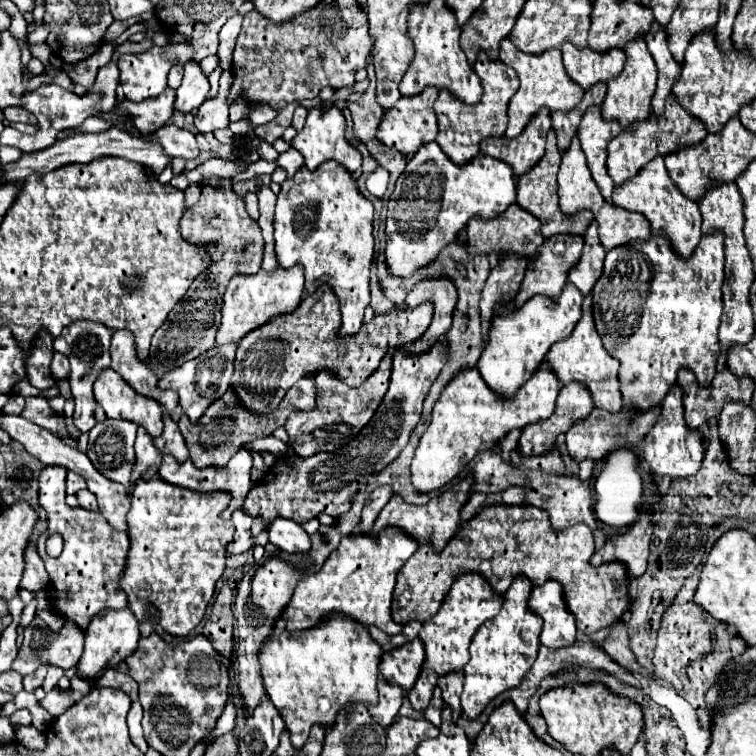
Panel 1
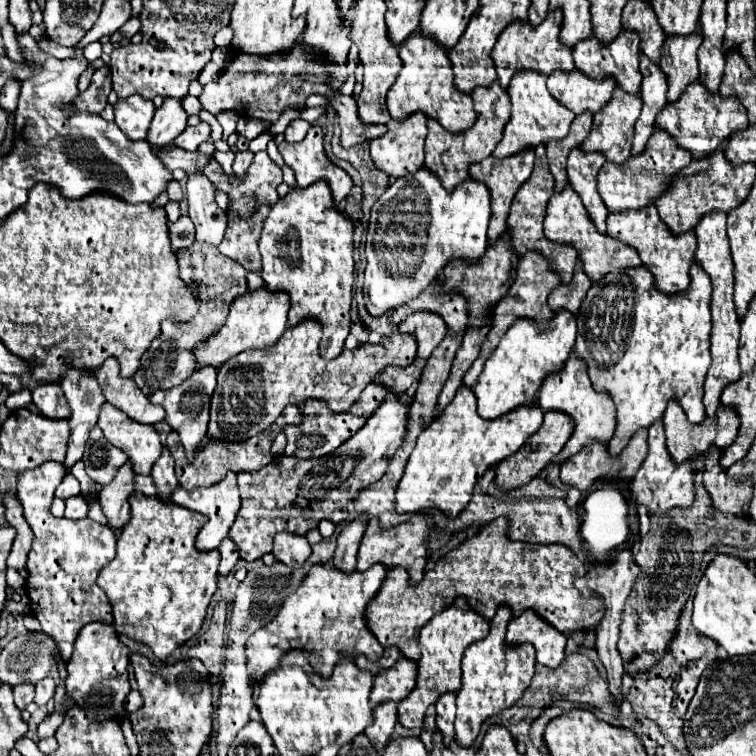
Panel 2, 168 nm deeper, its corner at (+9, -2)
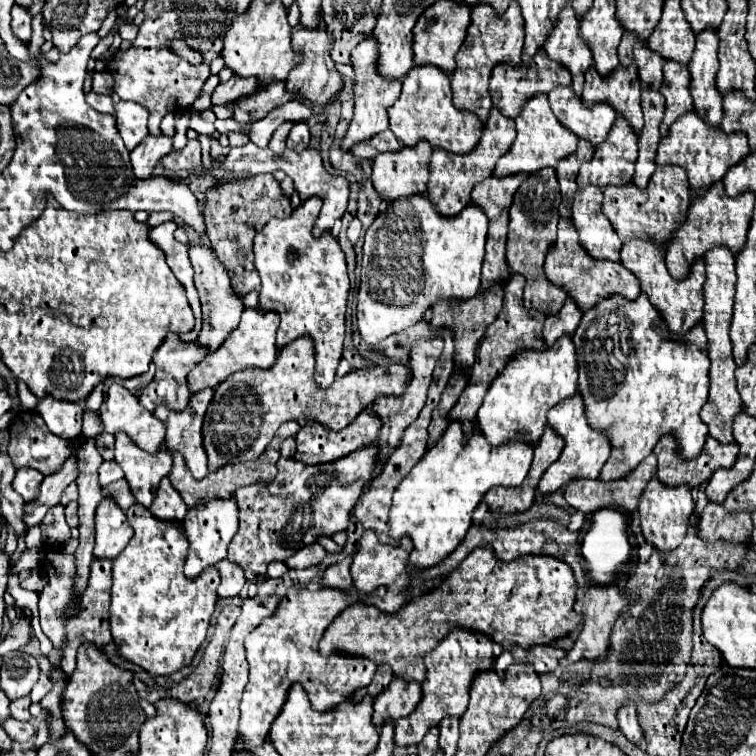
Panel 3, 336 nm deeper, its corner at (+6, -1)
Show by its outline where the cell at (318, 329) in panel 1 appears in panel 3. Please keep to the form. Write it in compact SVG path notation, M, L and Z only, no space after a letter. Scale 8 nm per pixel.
M305 335L285 345L279 351L273 367L245 367L227 377L221 385L217 385L203 425L203 445L209 457L209 471L219 469L221 465L229 465L229 461L257 459L277 433L279 425L289 419L321 421L331 429L343 429L357 417L361 409L371 405L379 395L405 393L411 381L411 367L407 363L355 369L343 377L337 377L329 389L319 389L313 381L313 373L313 341Z

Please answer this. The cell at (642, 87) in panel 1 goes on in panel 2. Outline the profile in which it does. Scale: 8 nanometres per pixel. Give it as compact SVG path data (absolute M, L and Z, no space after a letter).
M616 88L612 100L594 116L592 120L592 132L586 138L586 142L582 144L584 152L602 152L606 156L608 162L614 164L622 164L630 158L630 146L632 146L632 134L634 134L634 122L640 114L642 108L642 100L640 96L632 96L626 94L624 90Z

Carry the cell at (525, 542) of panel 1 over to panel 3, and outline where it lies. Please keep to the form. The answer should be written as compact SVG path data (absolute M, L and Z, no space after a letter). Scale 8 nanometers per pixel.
M489 545L473 549L463 563L447 575L439 587L419 595L397 613L383 613L375 605L357 601L337 615L337 621L325 631L321 653L343 651L373 659L377 665L389 663L393 671L405 677L413 657L421 659L439 637L453 625L467 625L479 633L489 633L493 641L509 649L513 643L531 647L551 643L571 633L583 617L573 611L577 581L573 569L551 555L523 555L509 563L499 561Z

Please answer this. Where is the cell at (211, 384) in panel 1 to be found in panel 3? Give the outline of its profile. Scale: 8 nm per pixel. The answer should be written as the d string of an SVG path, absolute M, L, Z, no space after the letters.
M207 387L199 393L193 393L187 409L183 411L171 411L165 405L159 405L155 409L155 415L167 427L167 435L165 435L167 447L171 451L179 451L185 457L185 463L195 479L201 479L209 473L201 427L203 427L203 417L213 397L213 391L215 391L213 387Z

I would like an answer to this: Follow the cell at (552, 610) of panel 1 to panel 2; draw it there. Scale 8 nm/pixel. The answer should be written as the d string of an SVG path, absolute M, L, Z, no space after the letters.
M530 610L520 618L512 618L506 632L508 646L528 644L528 642L536 648L538 664L544 664L548 668L558 668L560 662L564 660L566 636L554 630L544 620L536 618L536 614L532 614Z

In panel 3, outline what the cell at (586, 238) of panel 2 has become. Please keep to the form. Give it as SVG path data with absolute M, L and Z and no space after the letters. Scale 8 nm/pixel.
M561 217L559 219L559 229L557 229L557 239L551 245L547 259L545 259L545 275L549 281L563 285L579 305L579 309L587 311L593 307L601 297L609 297L613 293L621 293L627 299L633 299L641 293L639 279L635 273L629 273L629 269L621 261L609 261L609 259L595 259L587 253L587 249L579 243L579 233L571 217Z

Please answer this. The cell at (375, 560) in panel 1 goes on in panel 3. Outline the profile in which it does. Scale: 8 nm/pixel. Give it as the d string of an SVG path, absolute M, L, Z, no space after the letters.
M293 587L287 591L287 597L281 599L275 613L263 619L261 625L247 635L245 649L249 661L249 683L241 699L239 739L243 739L247 745L259 745L263 739L267 739L269 727L277 717L277 711L281 711L287 689L293 683L301 683L305 687L311 705L317 711L327 711L355 689L369 685L377 671L375 661L347 653L331 653L329 657L319 653L319 641L323 639L325 629L351 603L351 599L351 591L335 587L321 587L317 591Z

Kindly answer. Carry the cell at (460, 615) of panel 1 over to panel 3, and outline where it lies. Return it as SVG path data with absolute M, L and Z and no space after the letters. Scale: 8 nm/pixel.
M453 627L441 641L439 645L425 655L425 665L427 665L427 677L423 681L423 697L417 709L395 721L395 743L397 745L411 745L411 743L421 743L423 735L429 731L429 727L439 725L439 721L447 715L457 715L461 717L467 709L469 701L469 685L475 677L477 671L489 669L493 663L493 657L499 653L499 643L495 643L489 635L471 631L465 627Z

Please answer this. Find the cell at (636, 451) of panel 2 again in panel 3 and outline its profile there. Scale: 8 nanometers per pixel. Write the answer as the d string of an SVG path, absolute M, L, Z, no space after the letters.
M651 453L647 455L627 477L621 477L621 479L615 479L615 481L601 481L601 479L583 479L583 477L577 477L573 481L569 481L565 485L565 499L567 503L573 507L573 509L579 509L583 513L593 513L597 509L603 509L603 507L619 507L619 509L625 509L629 513L633 513L637 509L637 501L641 497L641 489L645 489L645 481L649 481L649 477L653 477L657 469L657 455Z

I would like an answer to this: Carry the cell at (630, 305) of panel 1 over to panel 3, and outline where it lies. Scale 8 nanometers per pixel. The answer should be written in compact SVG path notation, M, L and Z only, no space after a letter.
M641 293L637 299L631 299L627 301L627 297L621 297L621 295L613 295L613 297L605 297L601 299L595 307L591 307L589 311L583 313L581 317L581 323L579 327L575 329L573 333L573 343L575 343L575 349L577 349L577 361L579 361L579 391L583 393L583 401L585 401L585 409L587 409L587 417L591 421L593 427L601 429L607 433L611 445L613 445L613 451L611 451L611 457L607 459L607 463L603 465L601 469L601 479L603 481L611 481L611 479L617 479L617 477L625 477L633 467L637 467L639 461L643 461L655 447L655 443L665 435L665 433L671 433L677 437L679 445L681 445L681 457L685 459L693 459L697 457L697 453L701 453L703 445L705 445L705 437L707 437L707 425L701 421L699 417L699 411L701 407L705 405L707 401L707 393L709 393L709 341L707 341L707 335L705 335L705 325L703 321L699 321L689 333L687 333L687 343L679 341L679 339L671 339L669 337L669 329L667 329L667 323L661 315L659 309L653 309L649 297L645 293Z

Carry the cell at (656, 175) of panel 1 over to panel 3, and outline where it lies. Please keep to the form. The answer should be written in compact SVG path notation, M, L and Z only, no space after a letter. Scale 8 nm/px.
M631 239L623 243L621 249L621 263L631 269L639 281L641 281L641 291L651 297L651 303L663 311L665 321L669 321L669 329L675 333L687 333L697 321L703 317L703 297L701 297L701 285L705 281L705 261L703 257L697 257L695 263L691 265L689 273L685 279L675 279L667 271L665 265L665 247L661 243L655 243L653 239Z

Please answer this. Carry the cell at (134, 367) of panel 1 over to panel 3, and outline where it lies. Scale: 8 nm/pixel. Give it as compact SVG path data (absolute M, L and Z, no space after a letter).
M115 377L103 379L103 409L99 409L99 413L101 413L101 421L107 433L125 431L137 445L141 445L149 453L157 451L161 441L165 439L165 425L151 411L141 407L139 399L131 391L127 391L123 385L119 385Z

